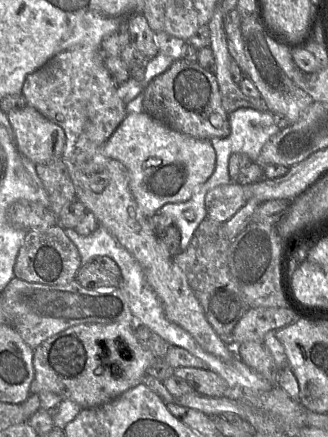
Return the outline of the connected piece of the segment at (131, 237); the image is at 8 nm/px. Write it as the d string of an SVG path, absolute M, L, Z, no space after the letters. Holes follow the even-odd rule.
M76 47L58 53L29 74L22 94L27 105L63 129L65 146L62 160L74 185L76 200L138 261L148 285L162 304L166 318L187 331L205 352L223 361L233 361L239 358L235 346L225 344L207 321L184 273L159 241L150 218L138 207L125 167L102 154L103 145L127 116L127 105L119 97L117 89L118 85L105 66L101 47ZM97 180L107 180L107 186L100 193L90 189L91 183Z

